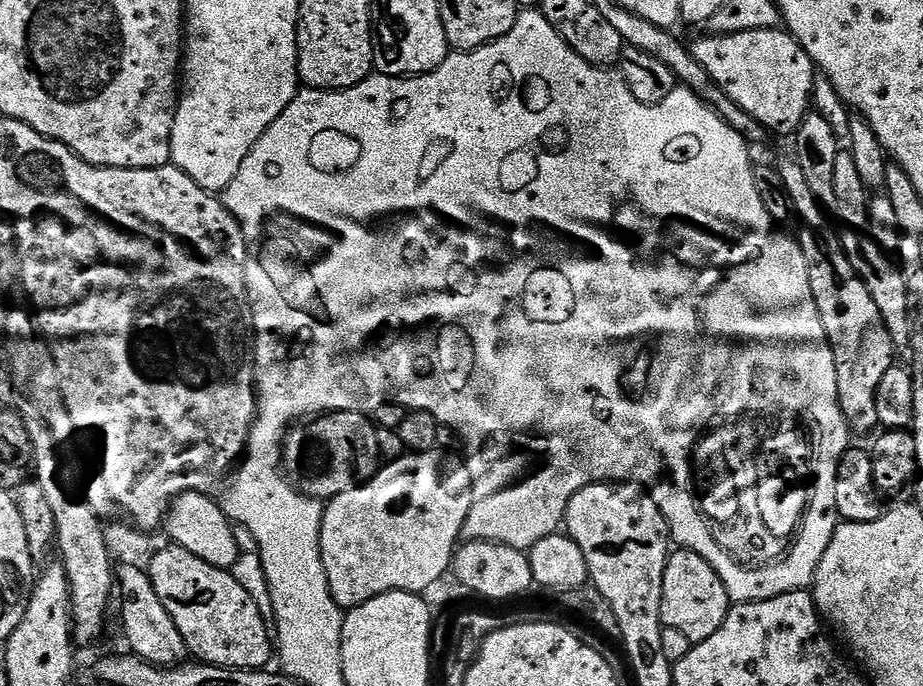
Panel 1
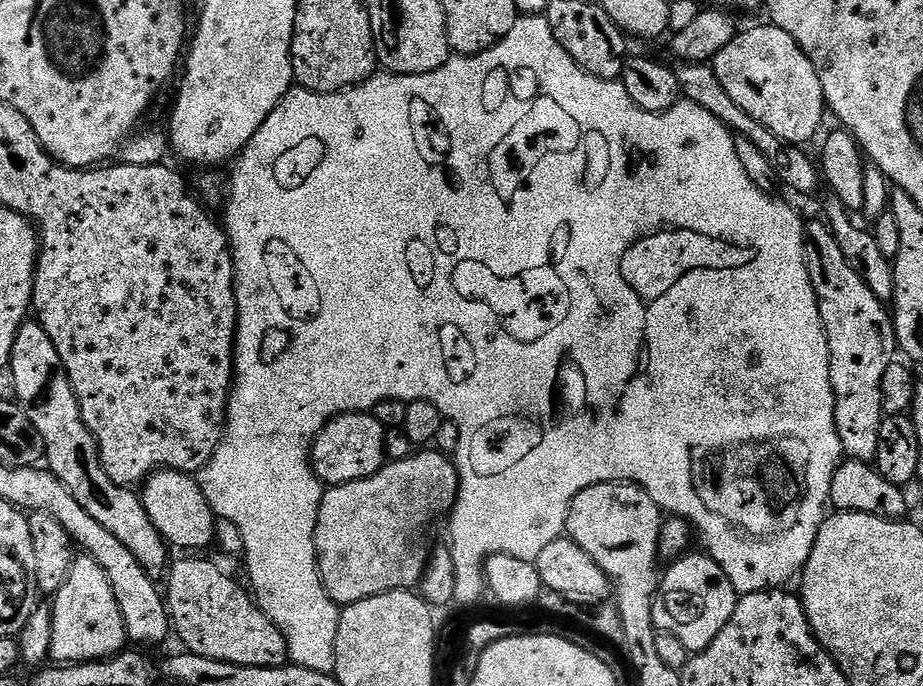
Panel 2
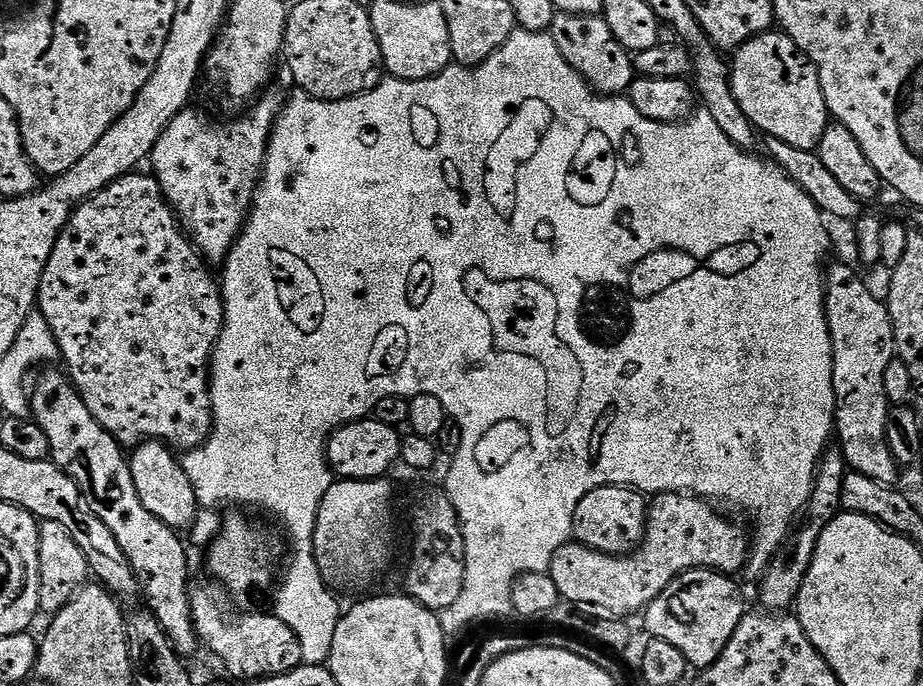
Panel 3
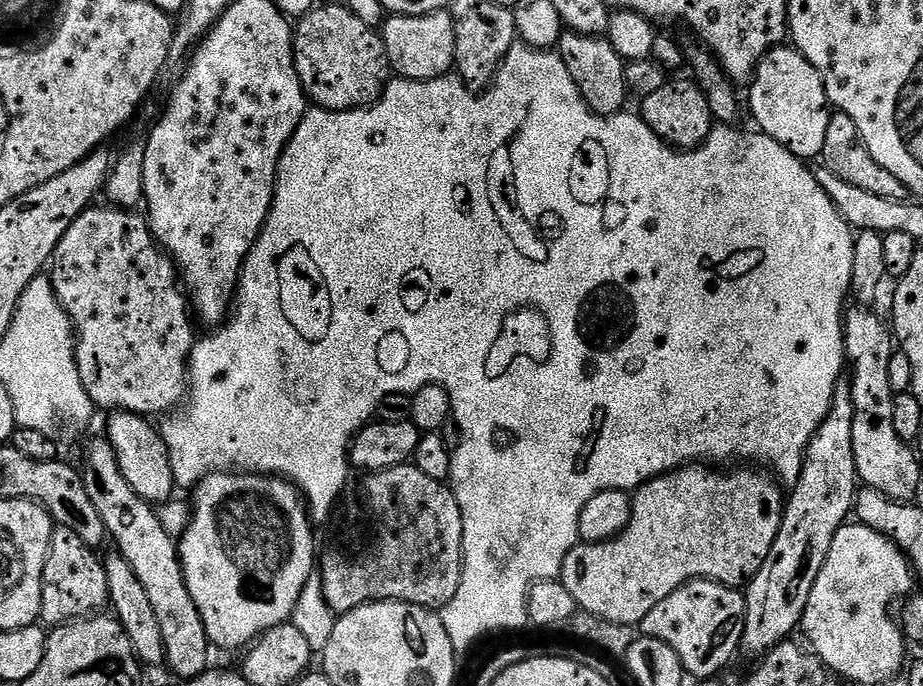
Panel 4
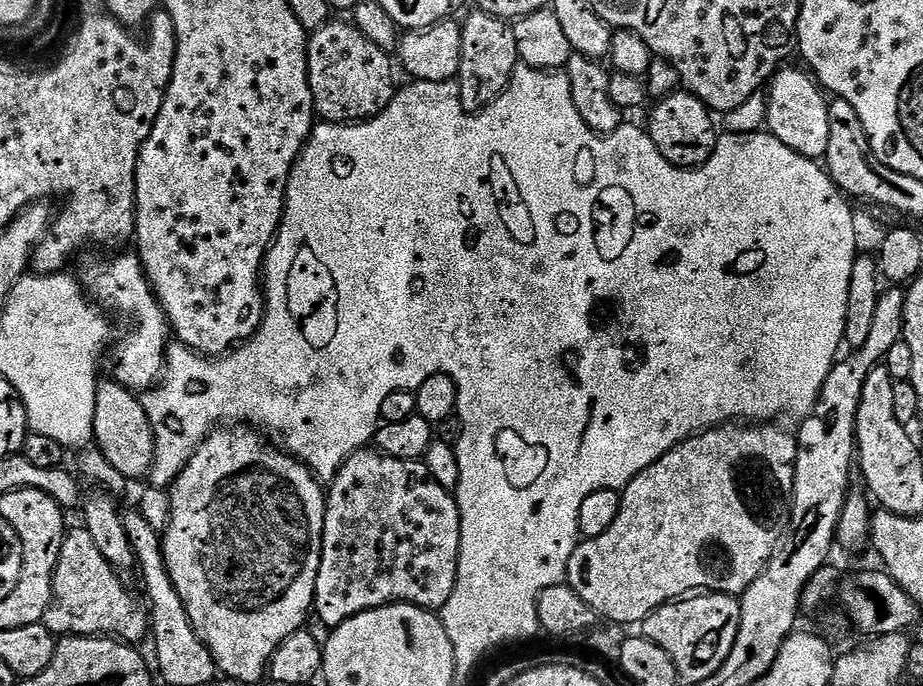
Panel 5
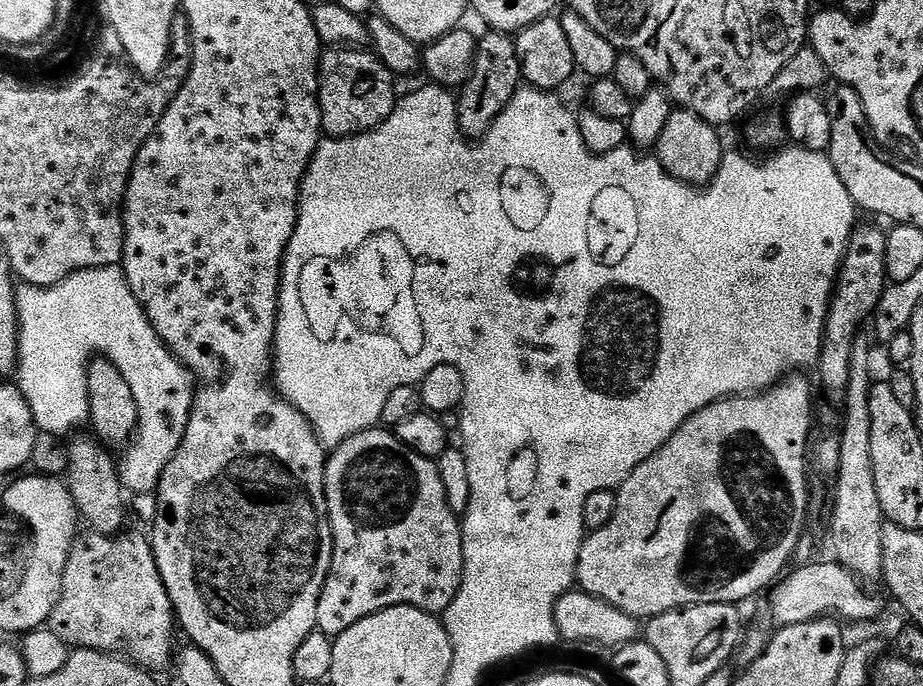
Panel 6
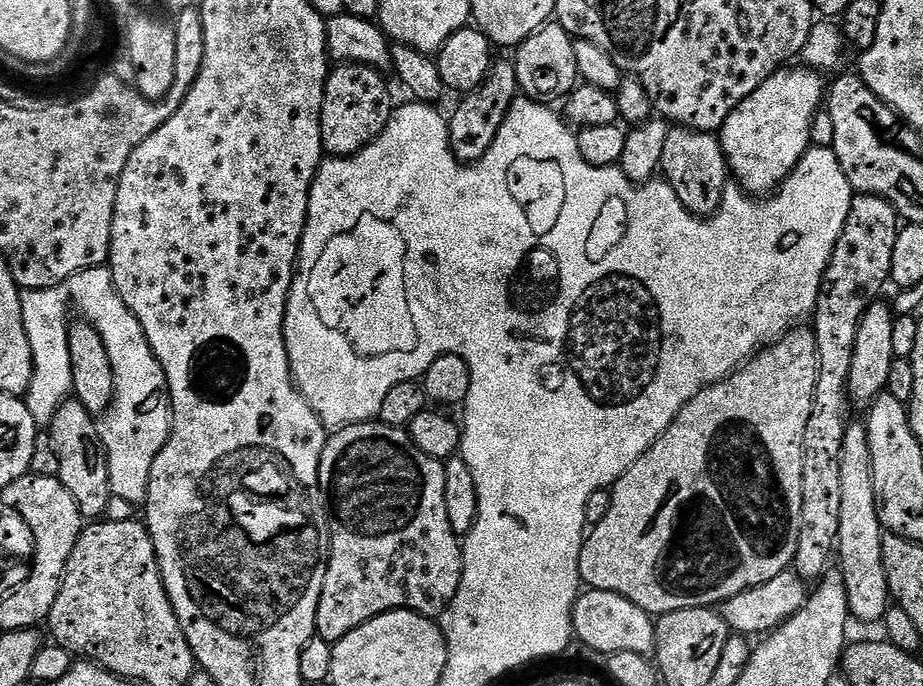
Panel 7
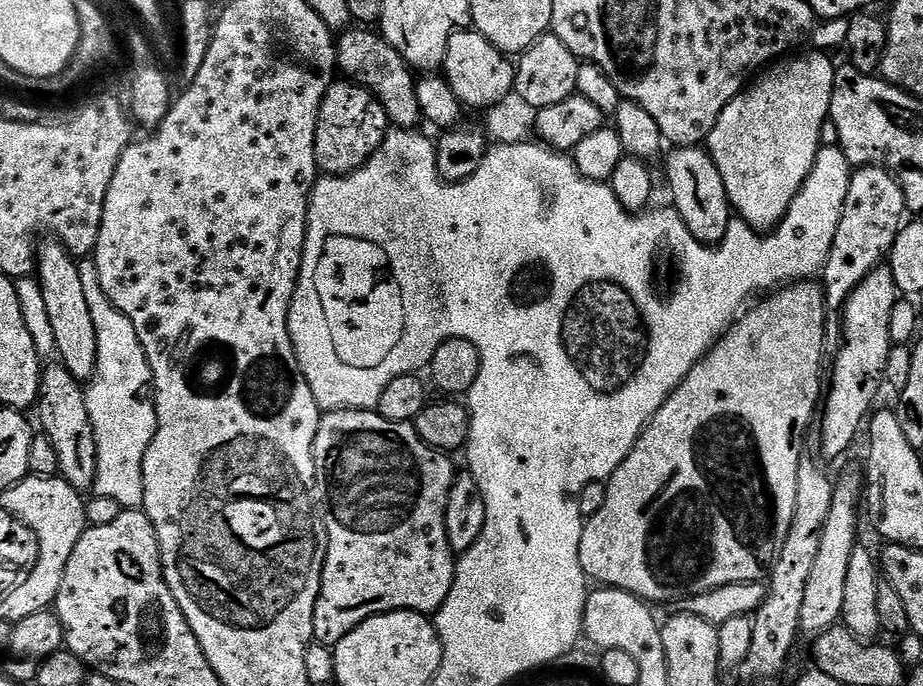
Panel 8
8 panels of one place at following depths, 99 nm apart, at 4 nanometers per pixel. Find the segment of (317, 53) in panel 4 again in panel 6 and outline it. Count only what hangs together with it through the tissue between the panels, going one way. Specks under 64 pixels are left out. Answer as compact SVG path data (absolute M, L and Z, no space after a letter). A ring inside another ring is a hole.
M360 46L329 47L320 57L321 129L332 138L371 132L396 109L395 82L394 73L376 57L375 52Z

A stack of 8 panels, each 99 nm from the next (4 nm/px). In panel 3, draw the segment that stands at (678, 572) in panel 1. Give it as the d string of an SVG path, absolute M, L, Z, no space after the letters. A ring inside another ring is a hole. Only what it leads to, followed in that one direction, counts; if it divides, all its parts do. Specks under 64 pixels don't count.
M692 568L680 573L643 613L644 628L653 640L670 642L686 658L693 669L703 670L726 650L726 642L734 638L734 630L746 614L744 596L731 575L715 572L713 568Z

